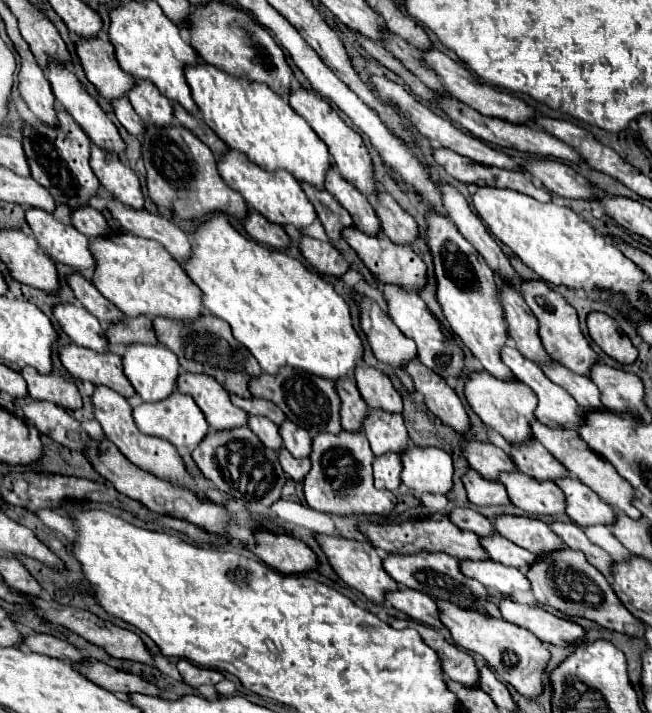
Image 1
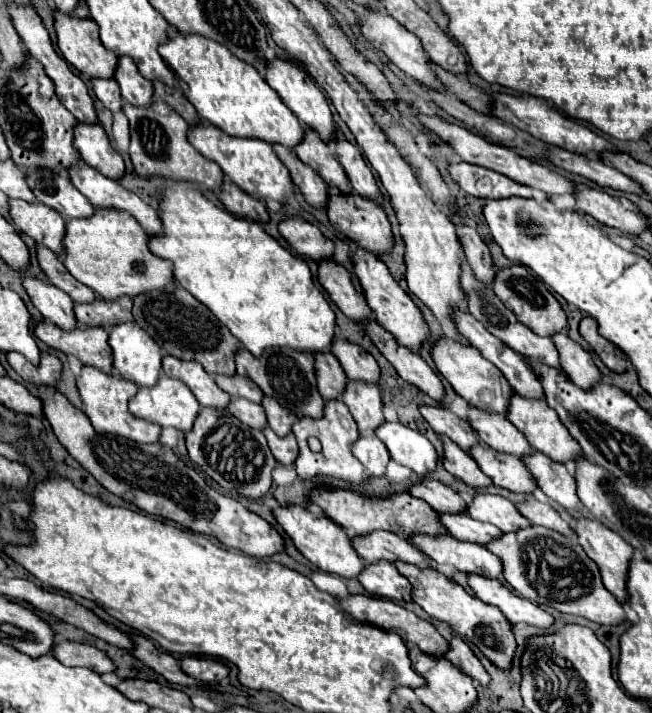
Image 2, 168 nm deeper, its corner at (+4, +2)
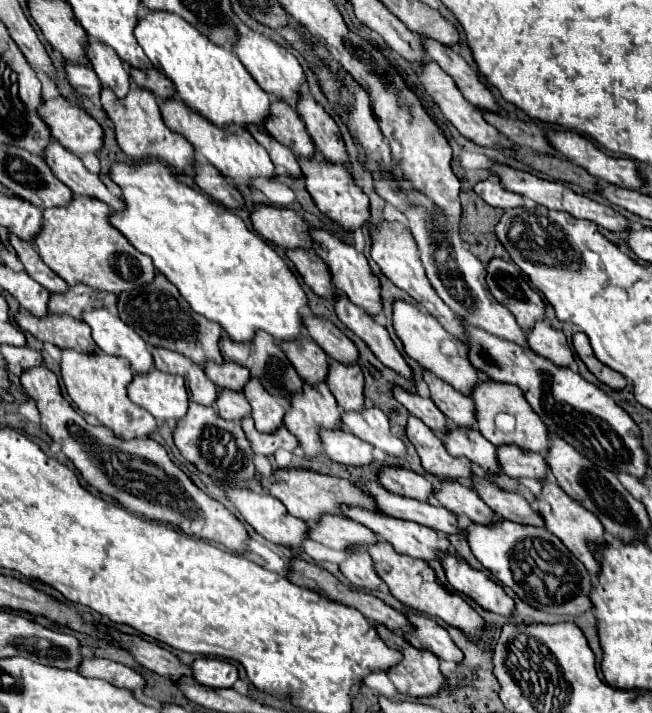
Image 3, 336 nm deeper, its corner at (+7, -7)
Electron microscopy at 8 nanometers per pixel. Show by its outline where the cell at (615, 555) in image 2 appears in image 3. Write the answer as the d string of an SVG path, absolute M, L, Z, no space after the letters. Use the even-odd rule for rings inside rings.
M540 480L542 484L542 492L540 496L536 496L538 500L538 508L536 512L544 518L544 526L548 532L552 532L556 538L560 538L564 542L564 546L586 566L588 572L596 572L598 562L592 556L592 550L586 546L586 542L592 542L596 546L600 546L604 542L604 528L600 524L600 520L588 512L586 508L580 508L580 504L576 504L574 500L570 500L570 496L554 482L554 480Z

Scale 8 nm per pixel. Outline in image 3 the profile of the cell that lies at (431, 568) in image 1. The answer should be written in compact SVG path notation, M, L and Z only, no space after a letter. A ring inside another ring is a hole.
M320 514L320 518L310 524L308 538L334 550L348 550L352 544L366 548L376 542L374 532L342 514Z

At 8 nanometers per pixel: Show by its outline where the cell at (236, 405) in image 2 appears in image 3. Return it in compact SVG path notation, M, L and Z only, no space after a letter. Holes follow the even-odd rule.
M224 388L218 390L216 408L218 414L226 420L242 420L250 414L250 404L242 392L228 392Z

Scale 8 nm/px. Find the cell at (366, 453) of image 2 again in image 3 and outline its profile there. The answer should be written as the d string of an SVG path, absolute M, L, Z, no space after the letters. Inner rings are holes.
M342 428L338 430L320 430L322 440L322 452L334 462L342 464L370 464L374 460L372 446L358 436L352 436L352 432L346 432Z

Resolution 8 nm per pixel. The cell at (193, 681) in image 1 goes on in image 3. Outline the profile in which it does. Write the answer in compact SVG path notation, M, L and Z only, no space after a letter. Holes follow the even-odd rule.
M196 658L192 670L194 680L210 688L232 688L238 680L238 668L218 658Z

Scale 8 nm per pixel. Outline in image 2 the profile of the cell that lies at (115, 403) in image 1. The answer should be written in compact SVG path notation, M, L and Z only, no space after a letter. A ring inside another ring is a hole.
M83 367L83 373L77 379L77 387L79 387L81 399L83 399L85 415L91 419L95 431L125 437L135 443L157 443L159 441L161 427L131 415L127 409L129 399L137 393L137 387L133 383L125 381L123 377L107 377L107 375L103 375L103 371L99 371L95 367Z

